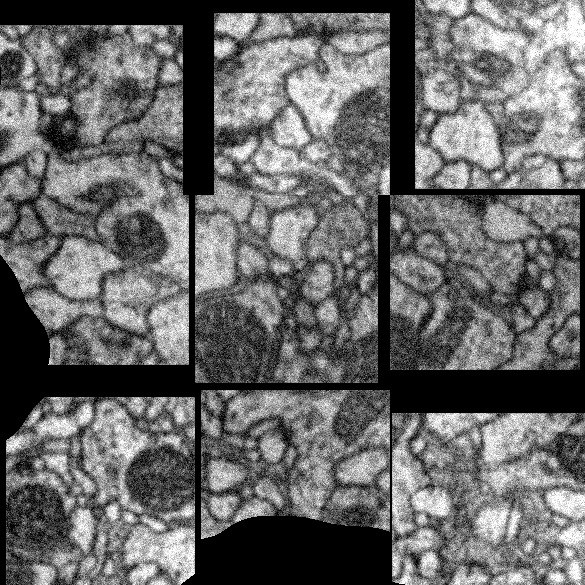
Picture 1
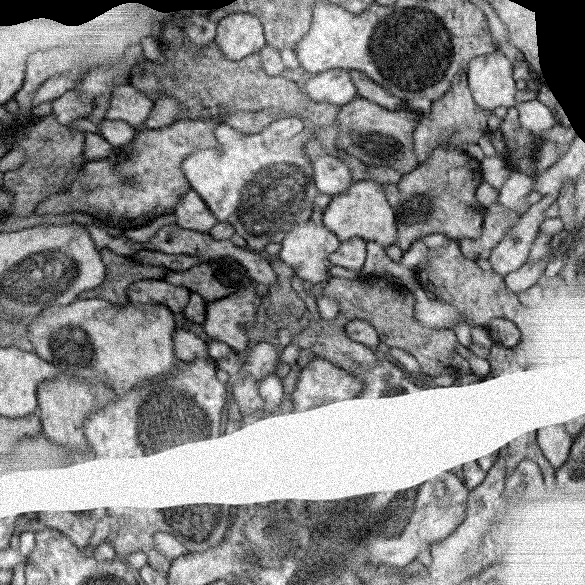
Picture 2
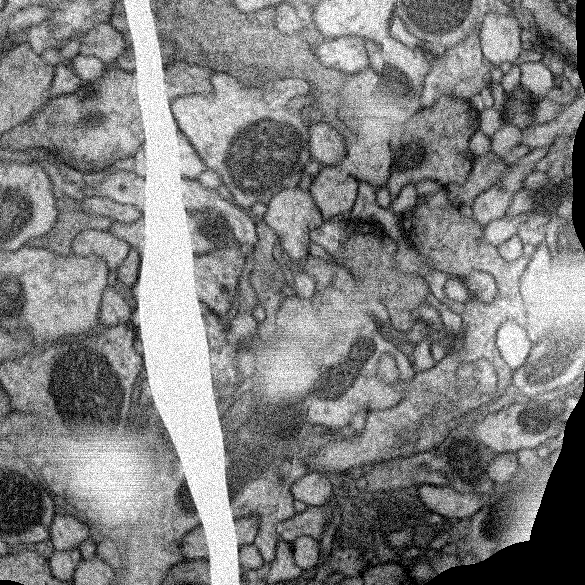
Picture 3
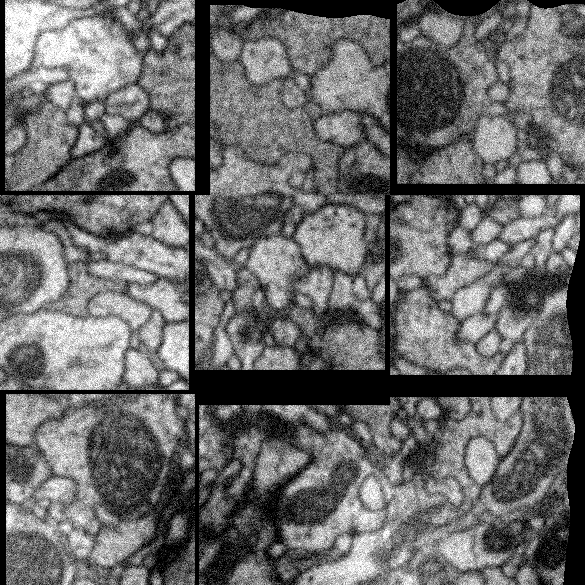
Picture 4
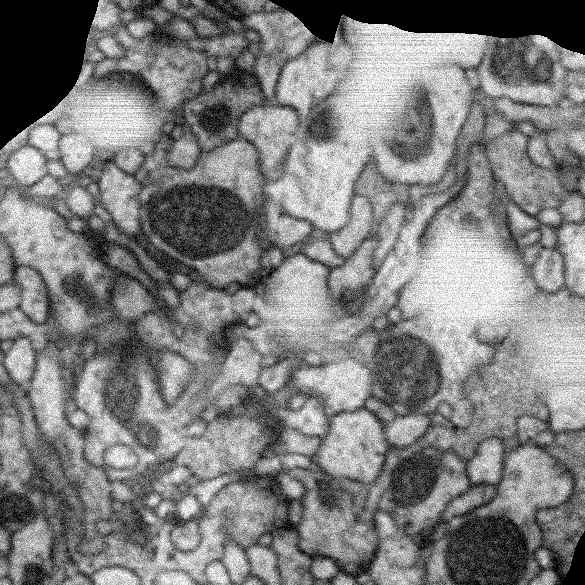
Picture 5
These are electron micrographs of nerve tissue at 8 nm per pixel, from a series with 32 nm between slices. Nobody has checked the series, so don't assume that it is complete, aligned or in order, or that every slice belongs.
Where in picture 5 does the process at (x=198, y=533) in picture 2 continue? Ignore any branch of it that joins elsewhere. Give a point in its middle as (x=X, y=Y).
(x=202, y=219)

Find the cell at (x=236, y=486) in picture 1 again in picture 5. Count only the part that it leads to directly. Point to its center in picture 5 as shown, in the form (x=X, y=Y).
(x=76, y=150)

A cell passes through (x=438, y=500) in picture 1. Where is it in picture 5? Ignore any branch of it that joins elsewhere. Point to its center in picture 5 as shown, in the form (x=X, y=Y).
(x=19, y=362)

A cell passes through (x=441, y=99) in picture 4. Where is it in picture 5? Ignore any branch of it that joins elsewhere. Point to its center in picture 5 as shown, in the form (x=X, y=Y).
(x=479, y=569)

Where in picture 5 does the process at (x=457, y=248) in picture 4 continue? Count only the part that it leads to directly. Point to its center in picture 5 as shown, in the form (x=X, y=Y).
(x=324, y=568)

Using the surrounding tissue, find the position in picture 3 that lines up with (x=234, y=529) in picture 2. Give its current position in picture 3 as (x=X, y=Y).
(x=131, y=432)

